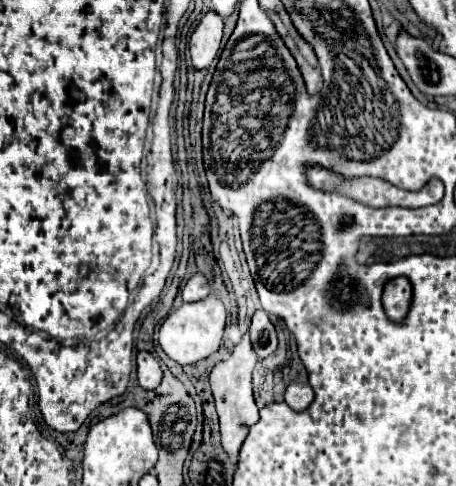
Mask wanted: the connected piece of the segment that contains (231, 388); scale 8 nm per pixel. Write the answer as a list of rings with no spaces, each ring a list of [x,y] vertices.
[[[244,337],[234,351],[230,353],[230,359],[224,363],[216,363],[210,373],[210,387],[216,401],[216,411],[220,417],[220,433],[222,433],[222,445],[228,451],[228,455],[236,457],[240,451],[242,441],[248,435],[248,427],[258,421],[258,407],[252,397],[252,369],[256,363],[256,353],[250,345],[250,339]]]

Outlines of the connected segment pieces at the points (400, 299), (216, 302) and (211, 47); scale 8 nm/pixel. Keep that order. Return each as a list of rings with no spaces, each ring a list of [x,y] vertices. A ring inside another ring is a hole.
[[[396,277],[386,283],[382,293],[382,305],[390,321],[404,321],[412,303],[412,283],[406,277]]]
[[[208,295],[202,301],[182,303],[178,309],[174,309],[164,319],[164,323],[160,325],[160,337],[158,337],[158,341],[160,341],[162,351],[170,359],[174,359],[180,365],[188,365],[188,363],[196,363],[200,359],[206,359],[214,351],[218,351],[218,347],[222,343],[224,325],[226,325],[224,303],[218,297]]]
[[[206,11],[190,37],[190,55],[196,69],[206,69],[214,61],[222,39],[222,17]]]

